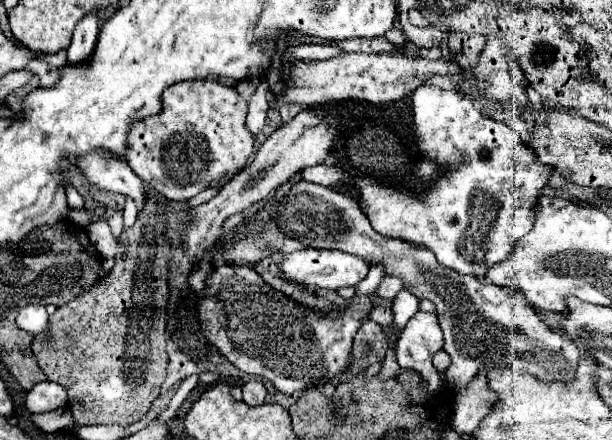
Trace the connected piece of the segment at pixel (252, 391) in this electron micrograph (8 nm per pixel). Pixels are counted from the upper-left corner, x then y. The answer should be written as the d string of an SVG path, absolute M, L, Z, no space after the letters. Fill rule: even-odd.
M250 380L242 386L242 392L244 392L244 402L250 404L250 406L258 406L264 402L266 398L266 388L260 380Z

